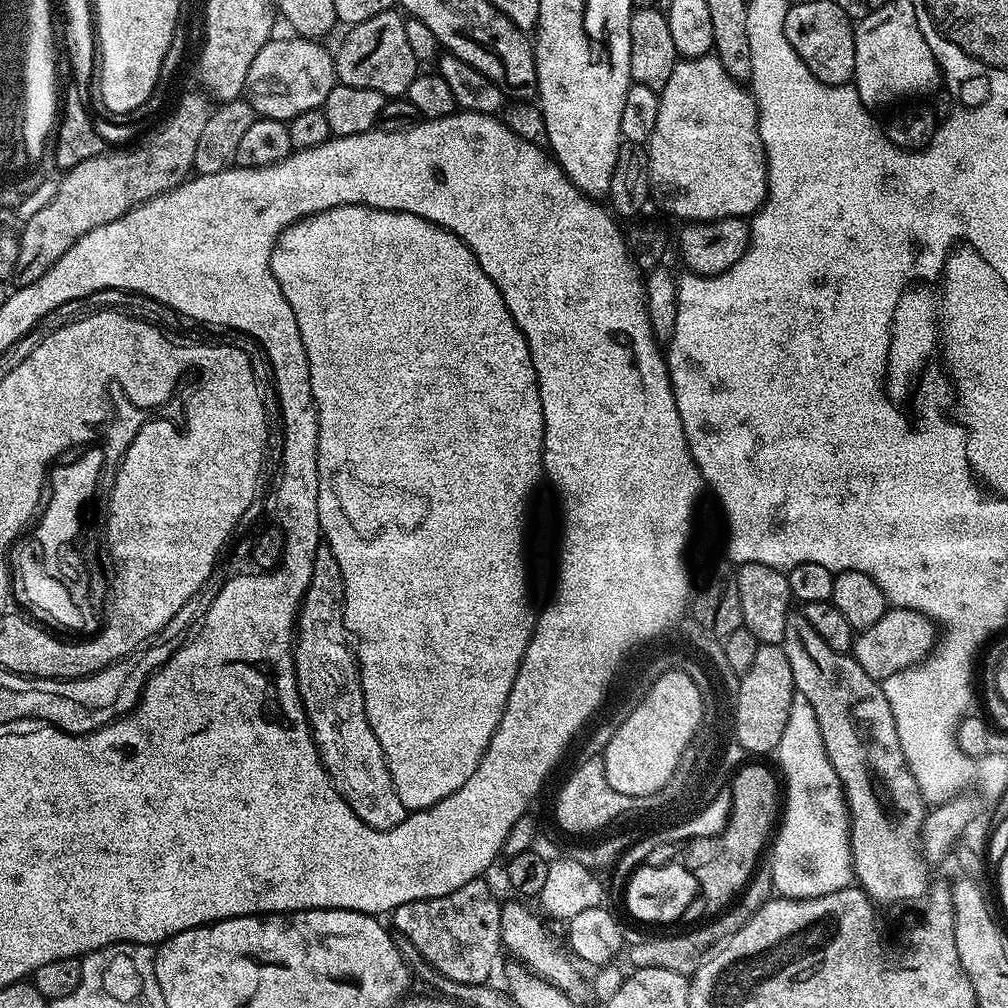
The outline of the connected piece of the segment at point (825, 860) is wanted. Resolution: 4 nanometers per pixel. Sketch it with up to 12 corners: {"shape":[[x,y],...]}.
{"shape":[[814,710],[780,744],[786,789],[770,848],[789,900],[854,880],[844,787]]}

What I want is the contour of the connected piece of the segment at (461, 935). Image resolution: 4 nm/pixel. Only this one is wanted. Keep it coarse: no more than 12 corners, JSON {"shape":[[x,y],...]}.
{"shape":[[487,879],[402,902],[391,927],[446,978],[488,984],[500,905]]}

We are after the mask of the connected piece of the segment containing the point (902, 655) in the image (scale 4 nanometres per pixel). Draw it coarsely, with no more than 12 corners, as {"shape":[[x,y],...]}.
{"shape":[[888,611],[853,639],[850,655],[883,682],[928,655],[931,621]]}

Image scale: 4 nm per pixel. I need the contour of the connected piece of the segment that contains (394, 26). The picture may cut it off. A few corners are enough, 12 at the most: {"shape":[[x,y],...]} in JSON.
{"shape":[[405,17],[347,29],[336,79],[400,98],[418,74]]}

